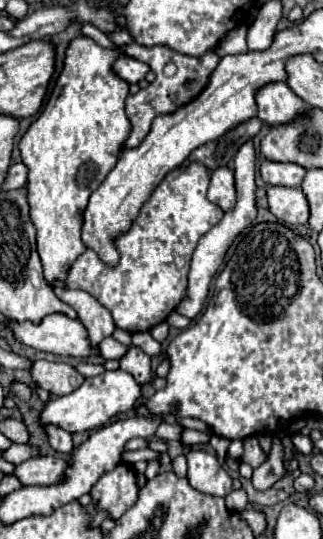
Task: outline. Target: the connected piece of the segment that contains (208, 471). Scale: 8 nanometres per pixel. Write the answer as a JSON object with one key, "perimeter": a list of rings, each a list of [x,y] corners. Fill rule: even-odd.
{"perimeter":[[[190,451],[188,459],[188,481],[200,493],[226,497],[232,491],[230,475],[220,467],[218,459],[206,451]]]}

